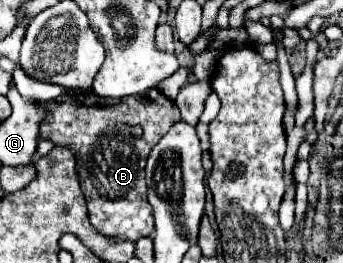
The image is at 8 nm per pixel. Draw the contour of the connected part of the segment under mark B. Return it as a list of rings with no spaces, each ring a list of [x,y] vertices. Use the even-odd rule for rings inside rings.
[[[64,90],[58,100],[44,104],[52,108],[52,114],[48,114],[40,126],[42,136],[50,138],[58,146],[74,150],[80,184],[88,202],[90,224],[112,240],[136,242],[138,238],[154,232],[152,208],[144,198],[144,166],[150,142],[156,146],[172,124],[180,120],[180,110],[158,90],[152,90],[152,96],[154,98],[132,96],[120,100],[118,104],[108,104],[108,100],[102,102],[96,94],[76,96],[72,90]],[[132,124],[140,124],[144,128],[142,138],[132,138],[128,134],[128,126]]]

